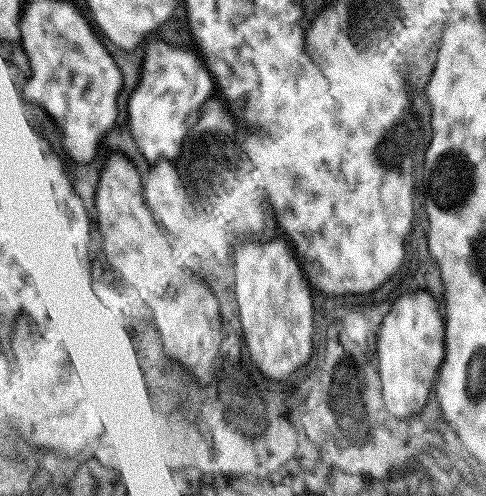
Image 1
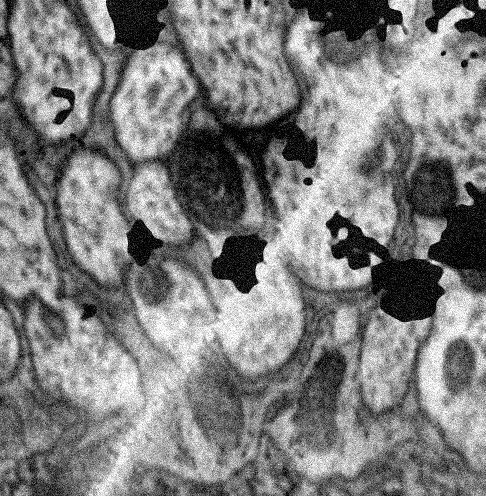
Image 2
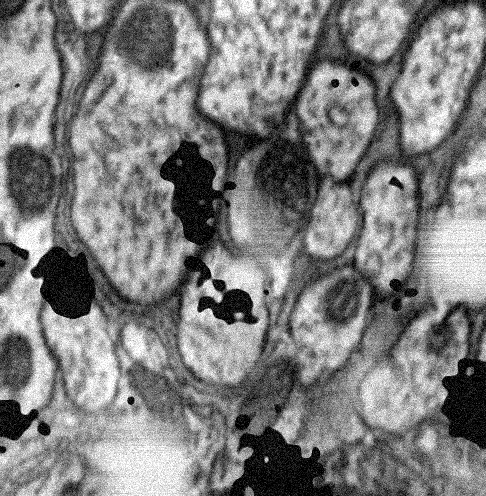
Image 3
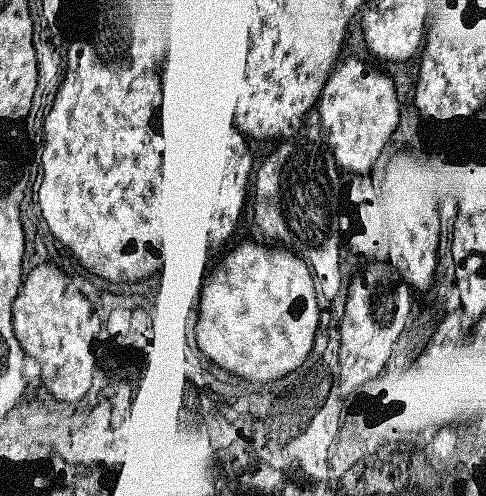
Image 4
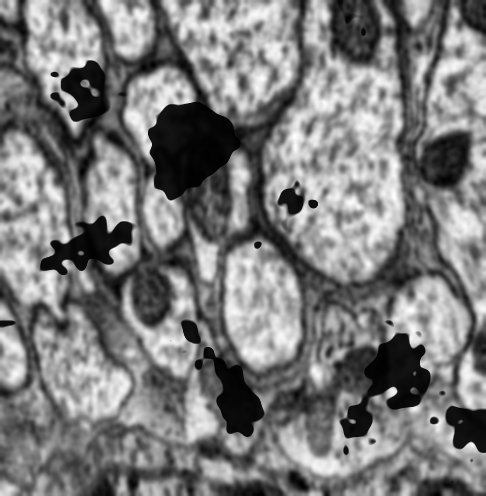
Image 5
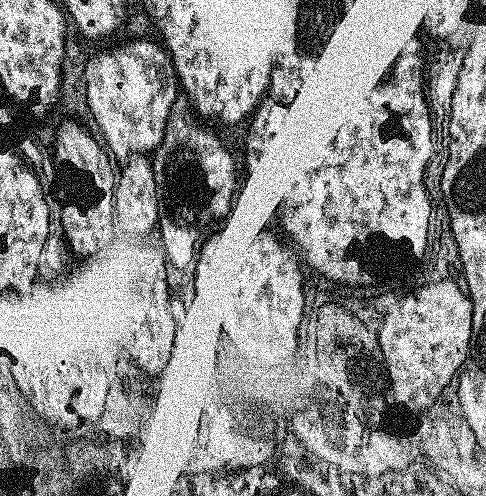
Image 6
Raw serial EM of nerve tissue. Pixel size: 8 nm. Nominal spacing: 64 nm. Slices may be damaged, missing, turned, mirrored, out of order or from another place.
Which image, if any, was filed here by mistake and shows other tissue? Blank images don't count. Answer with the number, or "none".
none

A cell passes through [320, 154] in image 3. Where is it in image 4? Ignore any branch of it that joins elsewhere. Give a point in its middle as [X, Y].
[359, 111]

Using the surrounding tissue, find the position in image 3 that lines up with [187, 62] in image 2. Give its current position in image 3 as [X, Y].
[303, 79]

